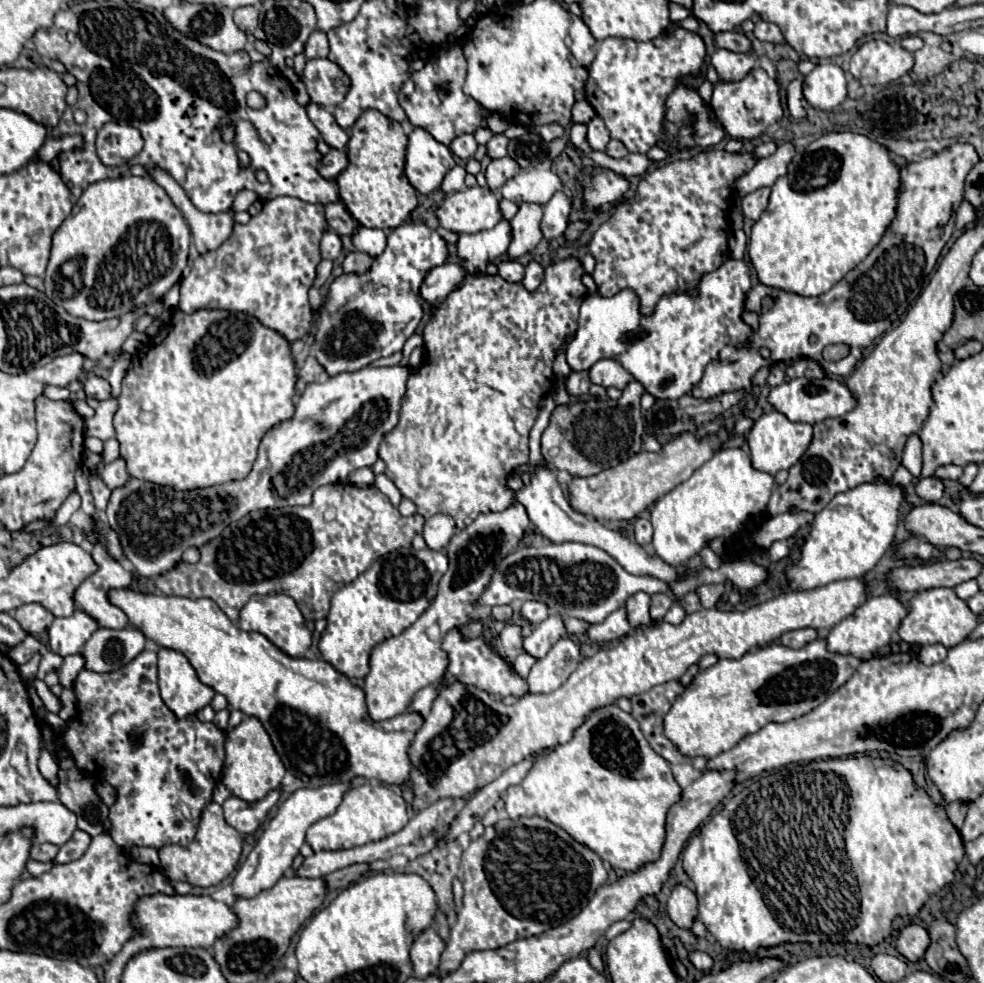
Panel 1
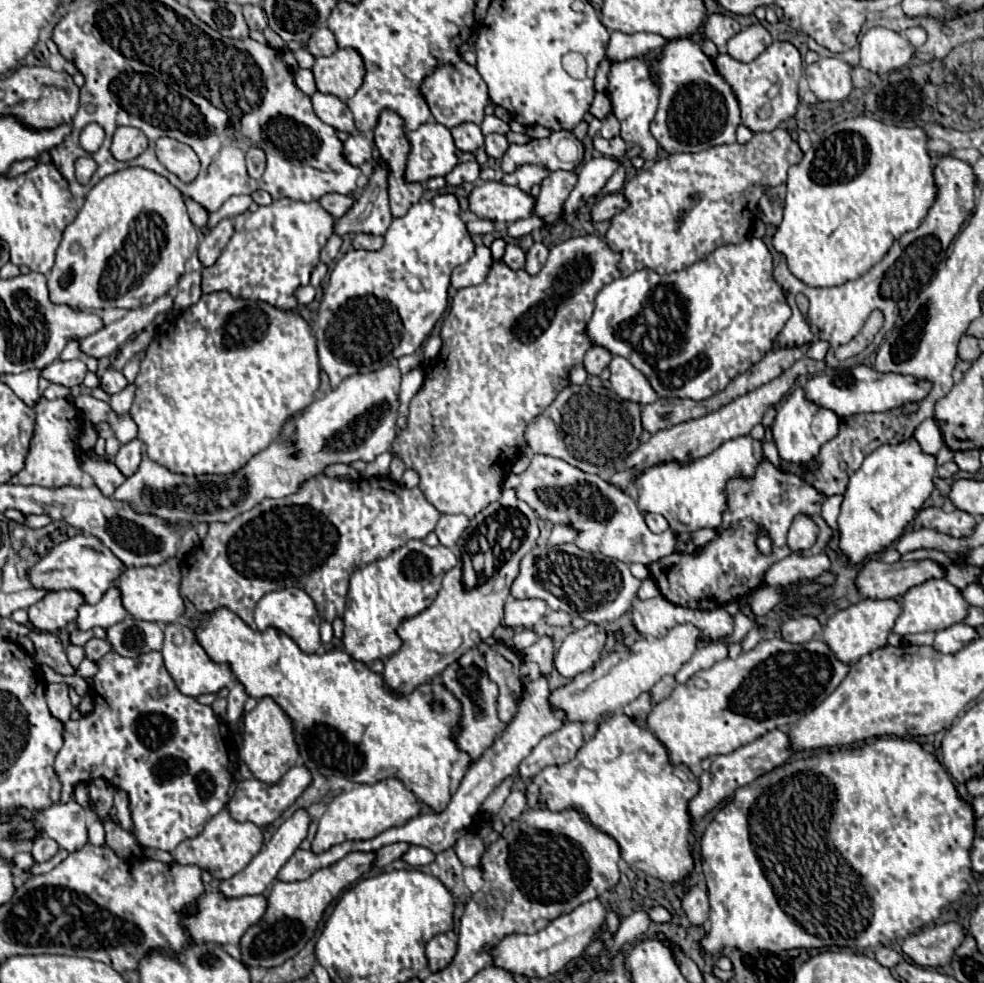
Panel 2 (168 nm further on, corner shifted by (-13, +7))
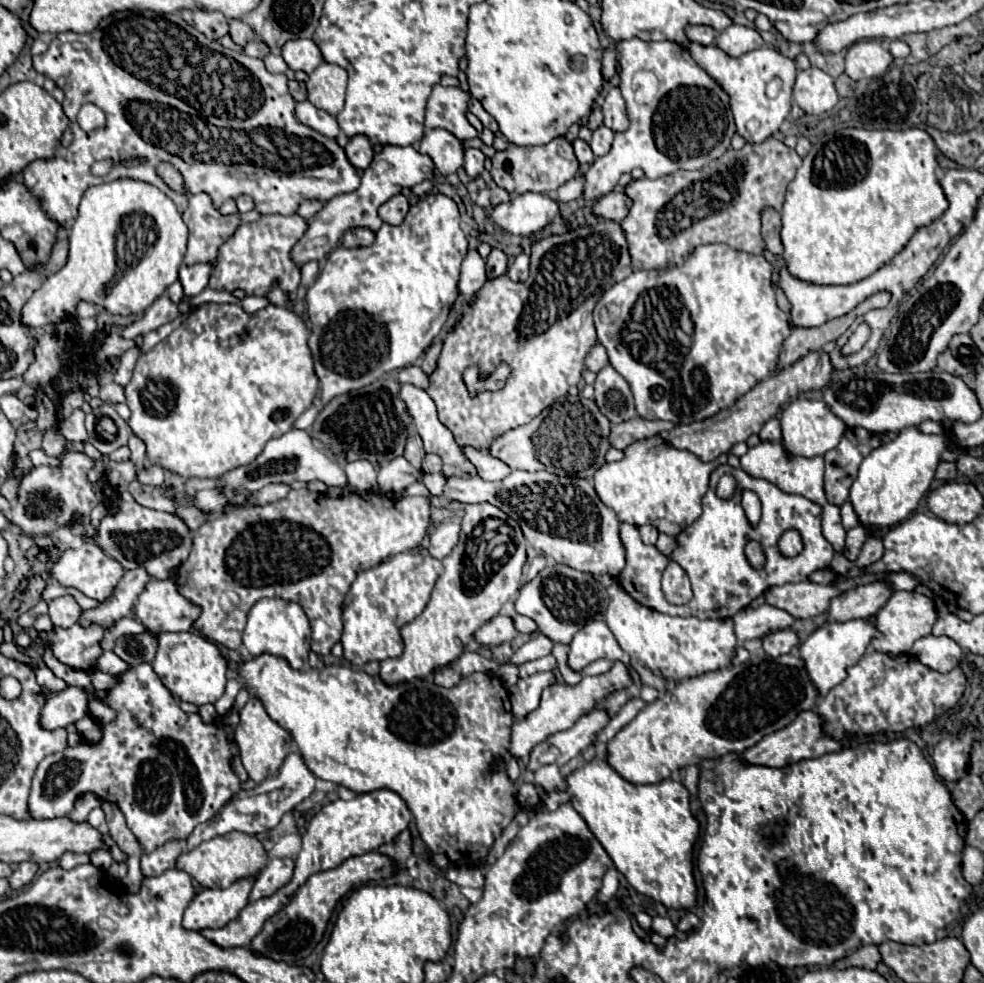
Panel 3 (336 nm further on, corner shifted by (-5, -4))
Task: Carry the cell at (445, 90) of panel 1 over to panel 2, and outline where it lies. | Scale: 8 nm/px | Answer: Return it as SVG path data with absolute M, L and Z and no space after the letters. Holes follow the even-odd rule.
M459 59L455 65L439 65L431 75L423 79L421 95L429 105L429 111L435 117L435 121L445 125L447 129L453 129L467 121L479 125L485 117L485 107L491 101L485 81L477 73L477 69L469 65L465 59Z

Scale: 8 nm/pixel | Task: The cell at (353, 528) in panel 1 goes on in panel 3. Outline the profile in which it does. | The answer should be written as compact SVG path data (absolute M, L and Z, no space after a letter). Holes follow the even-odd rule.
M297 488L279 502L253 508L233 508L231 512L223 512L221 516L207 520L197 532L193 532L193 550L189 558L179 566L175 584L187 600L201 606L203 610L193 628L197 628L205 638L227 646L229 650L239 650L247 614L257 600L265 596L293 600L301 604L311 622L311 650L325 656L341 640L343 600L355 576L361 570L373 568L399 552L415 548L425 538L431 524L429 510L431 502L425 496L405 496L391 500L381 494L359 496L351 492L331 500L325 494Z

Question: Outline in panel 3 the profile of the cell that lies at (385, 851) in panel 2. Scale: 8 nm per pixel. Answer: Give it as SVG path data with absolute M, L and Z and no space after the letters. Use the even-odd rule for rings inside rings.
M403 830L393 842L389 842L389 844L383 844L381 848L379 848L379 852L381 854L385 854L385 856L389 856L389 858L393 858L395 862L397 862L397 866L405 866L405 860L411 856L411 832L409 830Z

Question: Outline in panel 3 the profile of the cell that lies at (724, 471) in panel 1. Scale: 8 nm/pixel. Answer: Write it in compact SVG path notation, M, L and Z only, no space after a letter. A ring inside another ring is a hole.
M661 436L649 440L637 440L623 450L623 460L601 466L593 476L593 486L601 502L617 512L621 522L643 526L653 524L659 532L677 536L685 526L693 524L701 516L701 498L709 488L709 474L723 462L727 454L717 460L703 462L689 450L669 446Z

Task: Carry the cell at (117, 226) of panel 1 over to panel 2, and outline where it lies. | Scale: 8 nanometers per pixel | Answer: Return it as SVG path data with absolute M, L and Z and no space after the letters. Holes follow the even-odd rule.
M127 167L123 171L117 171L117 173L111 173L107 177L103 177L85 197L85 203L81 207L81 211L77 213L75 221L67 225L65 233L63 233L63 239L61 239L61 245L57 249L57 259L55 259L55 265L49 273L49 293L51 293L51 301L53 303L65 303L73 309L109 309L109 307L121 307L121 309L137 309L137 307L143 307L143 305L149 305L153 303L155 299L163 297L169 293L169 289L173 289L177 285L177 281L181 279L183 271L185 271L185 261L195 253L197 249L197 229L195 225L191 223L189 215L187 215L187 207L183 203L183 195L177 187L173 187L165 177L149 171L149 169L143 169L143 167Z

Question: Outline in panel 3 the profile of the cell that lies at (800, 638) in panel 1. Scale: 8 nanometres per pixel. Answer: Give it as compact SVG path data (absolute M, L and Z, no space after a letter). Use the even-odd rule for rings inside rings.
M791 628L771 632L763 638L763 650L771 658L777 658L781 654L789 654L791 650L795 650L795 646L799 646L799 638Z

